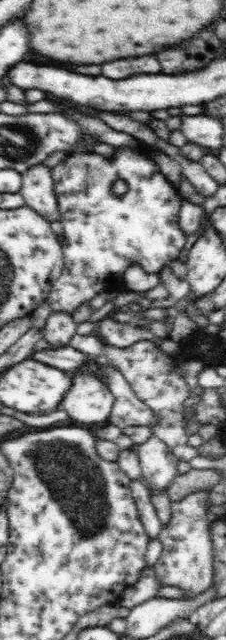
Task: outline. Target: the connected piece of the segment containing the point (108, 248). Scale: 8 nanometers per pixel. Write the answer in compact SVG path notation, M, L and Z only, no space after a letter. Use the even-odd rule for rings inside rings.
M114 147L117 152L112 160L107 160L102 155L93 153L76 153L70 156L66 156L62 162L51 169L52 178L54 179L54 190L57 196L57 202L59 203L60 221L64 228L64 239L62 244L63 256L64 256L64 269L62 273L54 283L52 283L52 291L47 297L50 302L50 309L52 313L74 313L82 303L89 302L91 299L96 297L96 294L102 291L112 291L114 289L120 289L124 286L123 275L126 273L126 269L130 265L138 264L141 265L146 273L157 273L162 271L162 268L168 265L174 259L178 258L180 251L184 249L186 245L186 234L180 229L178 224L178 213L181 207L182 196L178 189L172 185L170 181L163 175L160 168L157 167L157 163L153 161L152 156L147 155L145 151L131 149L131 147ZM119 179L124 180L128 184L128 192L123 197L114 197L111 192L112 185Z

